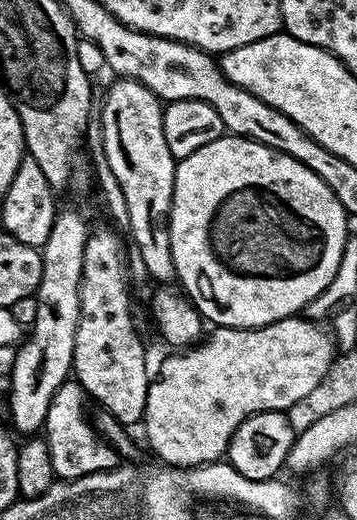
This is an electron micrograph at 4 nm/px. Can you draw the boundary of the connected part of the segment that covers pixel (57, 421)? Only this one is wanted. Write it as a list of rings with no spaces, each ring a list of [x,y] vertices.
[[[65,383],[58,387],[50,403],[42,433],[50,447],[50,459],[54,463],[57,478],[85,477],[91,473],[103,473],[118,465],[118,454],[99,433],[95,424],[84,414],[84,389],[80,385]]]

